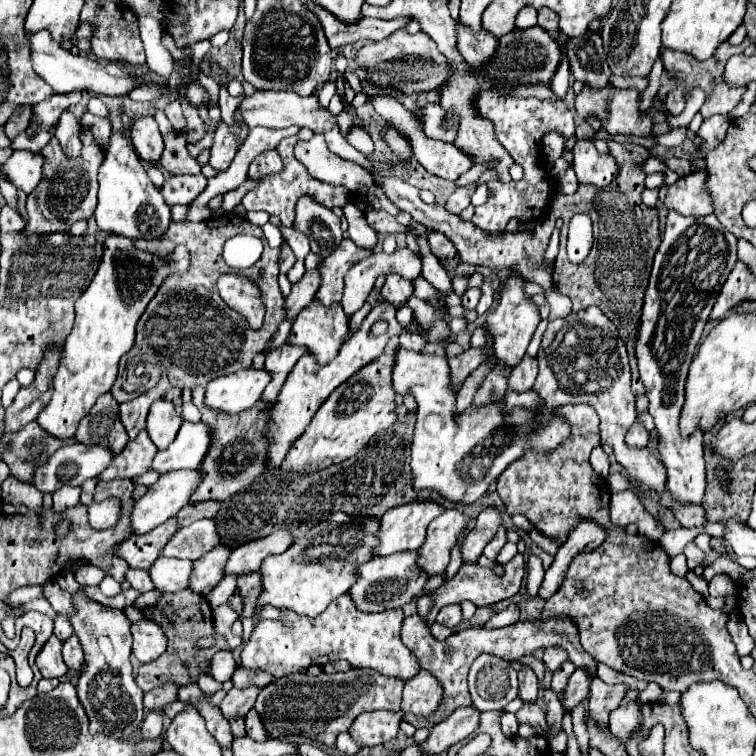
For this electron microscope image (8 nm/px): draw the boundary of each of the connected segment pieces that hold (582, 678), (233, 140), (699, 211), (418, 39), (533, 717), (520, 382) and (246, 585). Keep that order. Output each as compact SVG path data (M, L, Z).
M576 668L576 672L568 680L568 686L566 686L564 698L562 698L562 704L566 710L572 710L582 700L586 700L590 682L592 682L592 674L588 672L588 668Z
M220 122L214 134L214 144L210 148L210 166L216 170L226 170L238 152L238 138L226 122Z
M706 172L688 174L672 184L664 198L664 206L684 216L712 214L712 200L706 192Z
M406 30L394 32L388 40L366 44L356 52L356 64L368 72L368 84L376 90L398 90L402 94L428 92L442 88L448 80L446 58L438 52L436 42L424 34L408 34Z
M527 703L515 713L519 724L529 724L536 734L543 735L547 729L546 712L536 703Z
M526 354L520 360L520 364L512 368L512 374L508 378L508 386L516 392L526 392L532 388L536 374L538 374L538 358L532 358Z
M250 572L248 576L238 576L238 588L240 588L240 594L244 596L244 614L242 616L252 618L256 598L260 594L260 574Z

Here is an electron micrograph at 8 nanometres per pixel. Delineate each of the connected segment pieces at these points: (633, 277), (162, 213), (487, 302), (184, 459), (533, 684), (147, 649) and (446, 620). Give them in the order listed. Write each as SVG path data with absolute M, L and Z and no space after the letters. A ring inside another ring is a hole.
M608 140L610 154L616 158L620 166L620 176L608 188L594 188L590 184L580 184L576 194L556 194L550 200L550 212L554 216L564 218L562 236L560 236L560 252L554 268L554 286L558 292L566 294L572 300L572 312L582 310L586 306L596 304L610 320L616 324L620 338L626 342L630 366L632 366L632 392L634 396L644 394L644 382L640 380L636 368L636 328L640 326L640 308L644 306L644 288L648 286L648 276L652 270L652 260L656 248L660 244L658 232L658 210L648 208L642 202L642 190L646 174L636 168L642 160L648 158L648 148L632 142L614 142ZM574 214L588 214L594 226L594 248L584 264L574 266L566 256L566 234L568 220Z
M112 134L112 146L106 150L106 158L98 172L98 206L94 212L100 230L110 234L136 238L160 238L170 226L170 206L164 202L160 190L150 182L140 156L130 142L120 134Z
M486 280L482 282L480 290L482 290L482 296L480 296L480 302L478 302L478 306L476 306L476 312L478 312L478 314L484 314L484 312L492 306L494 290L492 290L492 284L490 284L490 282L486 282Z
M182 422L176 440L166 448L160 450L152 462L152 470L160 474L180 468L198 468L210 448L212 428L204 422Z
M524 664L518 672L518 682L520 682L520 698L524 702L534 702L538 696L538 678L532 670L532 666Z
M152 620L132 624L132 636L134 636L132 652L140 662L152 662L166 650L164 630Z
M448 604L448 606L444 606L444 608L438 612L436 620L438 620L440 624L448 626L448 628L458 626L458 624L462 622L462 610L460 610L460 604Z

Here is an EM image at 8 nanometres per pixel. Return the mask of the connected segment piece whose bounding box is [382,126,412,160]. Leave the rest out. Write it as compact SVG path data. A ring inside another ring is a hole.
M386 126L384 130L382 130L382 134L384 134L384 138L388 140L388 144L390 144L390 150L392 152L396 152L398 156L400 156L400 160L408 160L410 158L410 146L408 146L408 142L406 142L406 138L394 128L394 126Z

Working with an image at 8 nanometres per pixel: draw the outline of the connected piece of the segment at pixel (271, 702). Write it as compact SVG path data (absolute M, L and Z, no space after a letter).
M352 668L348 672L318 676L308 674L290 674L274 680L264 686L256 700L256 712L260 712L262 724L268 732L268 738L286 738L286 736L304 736L318 740L326 746L334 746L336 736L346 732L352 720L360 712L370 710L392 710L400 712L402 702L402 680L392 676L380 676L372 668Z

